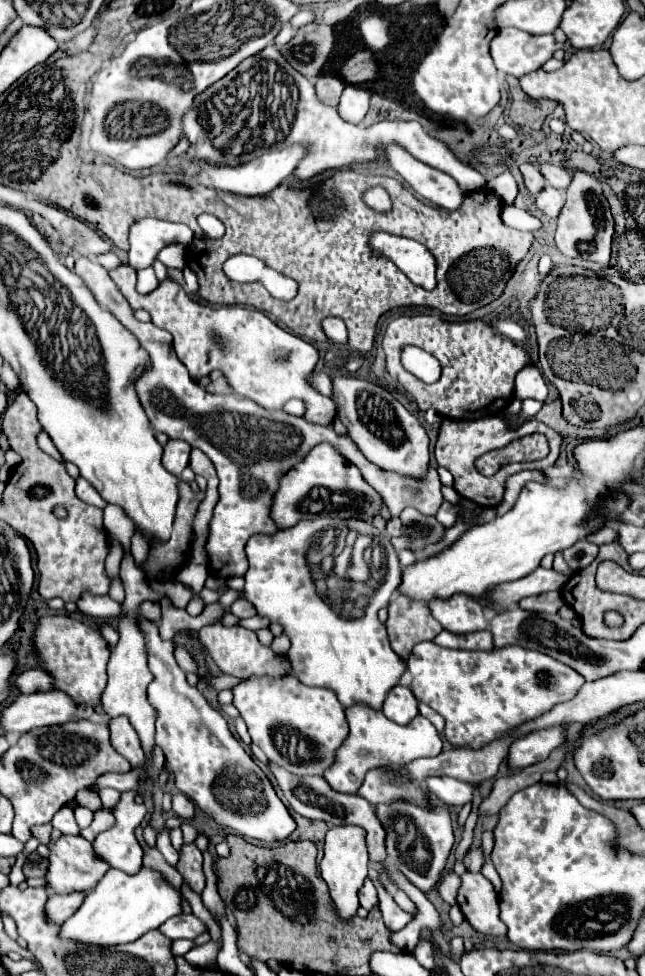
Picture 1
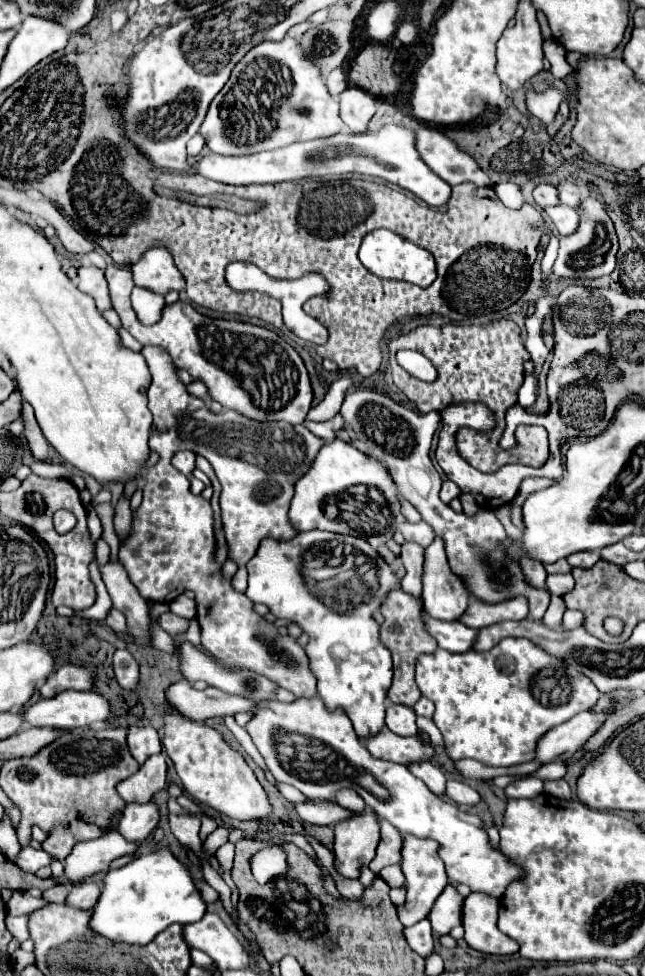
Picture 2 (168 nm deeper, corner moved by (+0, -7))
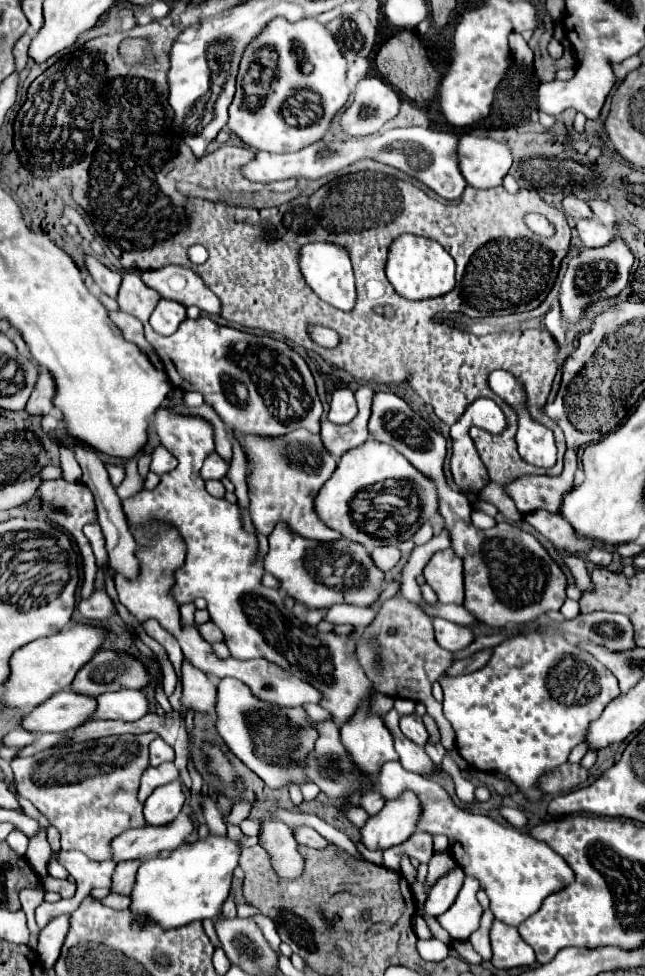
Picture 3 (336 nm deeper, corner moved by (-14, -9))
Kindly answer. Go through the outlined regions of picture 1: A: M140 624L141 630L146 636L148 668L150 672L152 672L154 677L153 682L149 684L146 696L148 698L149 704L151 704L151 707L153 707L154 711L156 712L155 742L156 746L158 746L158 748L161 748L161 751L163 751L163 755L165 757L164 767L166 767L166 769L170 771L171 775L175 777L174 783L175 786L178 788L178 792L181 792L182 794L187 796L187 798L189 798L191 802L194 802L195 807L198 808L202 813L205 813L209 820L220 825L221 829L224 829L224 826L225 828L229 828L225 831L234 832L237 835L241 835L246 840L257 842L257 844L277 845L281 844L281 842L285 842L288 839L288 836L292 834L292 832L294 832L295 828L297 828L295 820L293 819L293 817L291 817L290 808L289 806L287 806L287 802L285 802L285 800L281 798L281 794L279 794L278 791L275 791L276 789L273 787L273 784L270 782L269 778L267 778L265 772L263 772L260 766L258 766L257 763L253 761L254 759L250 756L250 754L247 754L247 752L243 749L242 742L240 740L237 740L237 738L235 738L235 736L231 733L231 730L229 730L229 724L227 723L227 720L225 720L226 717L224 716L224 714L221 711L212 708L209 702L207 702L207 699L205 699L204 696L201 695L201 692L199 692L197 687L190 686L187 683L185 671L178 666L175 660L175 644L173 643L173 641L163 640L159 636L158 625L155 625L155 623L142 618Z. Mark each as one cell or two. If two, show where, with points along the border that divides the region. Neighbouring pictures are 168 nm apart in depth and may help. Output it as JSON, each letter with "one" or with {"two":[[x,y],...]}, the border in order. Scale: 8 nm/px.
{"A":"one"}

